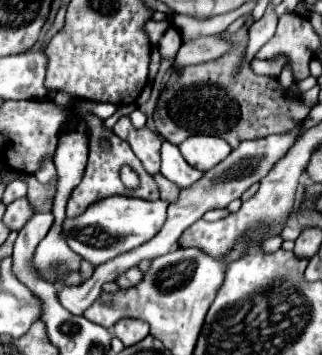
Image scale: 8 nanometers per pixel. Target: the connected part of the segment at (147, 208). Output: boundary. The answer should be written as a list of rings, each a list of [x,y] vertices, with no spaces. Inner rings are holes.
[[[124,195],[104,197],[92,203],[82,215],[66,217],[62,225],[62,237],[66,237],[72,251],[80,253],[92,265],[100,265],[154,237],[166,219],[166,207],[168,203],[164,201],[142,201]]]

